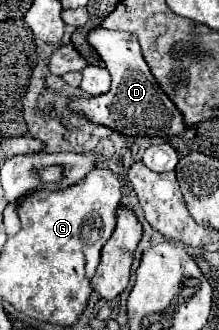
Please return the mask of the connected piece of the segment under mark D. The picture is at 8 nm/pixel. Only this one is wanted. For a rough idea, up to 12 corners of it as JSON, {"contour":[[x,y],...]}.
{"contour":[[96,28],[88,42],[112,74],[70,112],[114,132],[188,130],[134,34]]}

